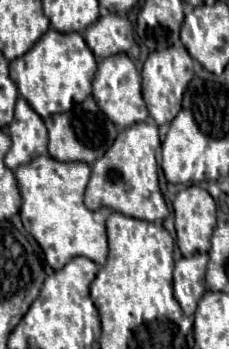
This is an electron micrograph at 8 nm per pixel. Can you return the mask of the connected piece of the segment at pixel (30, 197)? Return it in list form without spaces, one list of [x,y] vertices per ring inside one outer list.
[[[40,156],[16,170],[16,180],[22,194],[22,224],[28,234],[42,246],[46,262],[60,270],[76,256],[86,256],[98,266],[108,258],[106,218],[110,208],[90,212],[84,206],[84,190],[90,180],[90,166],[84,162],[58,162],[52,156]]]

